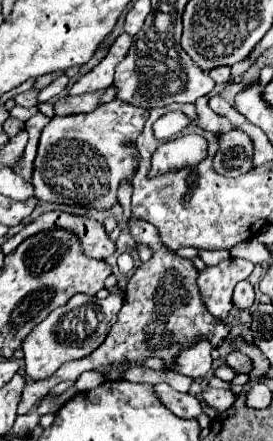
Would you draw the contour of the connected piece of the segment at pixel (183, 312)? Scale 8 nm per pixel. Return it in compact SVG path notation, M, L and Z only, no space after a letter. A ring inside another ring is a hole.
M128 220L128 224L130 224L132 238L136 242L148 244L154 250L154 256L148 262L142 262L132 274L126 290L124 306L118 312L116 324L108 332L106 340L96 348L96 352L80 360L65 363L50 378L40 382L28 382L22 392L22 400L18 404L20 416L28 414L28 410L39 402L40 398L44 398L56 384L64 380L76 382L78 376L86 370L98 370L100 366L116 364L122 360L144 362L146 358L160 358L164 360L166 370L174 370L174 358L182 350L190 348L194 342L208 340L212 348L218 348L224 344L230 328L226 324L218 324L218 320L214 320L206 312L206 308L202 308L202 300L198 300L198 288L196 288L198 270L194 268L194 264L186 258L176 256L162 242L158 242L158 232L152 224L146 224L142 220Z

